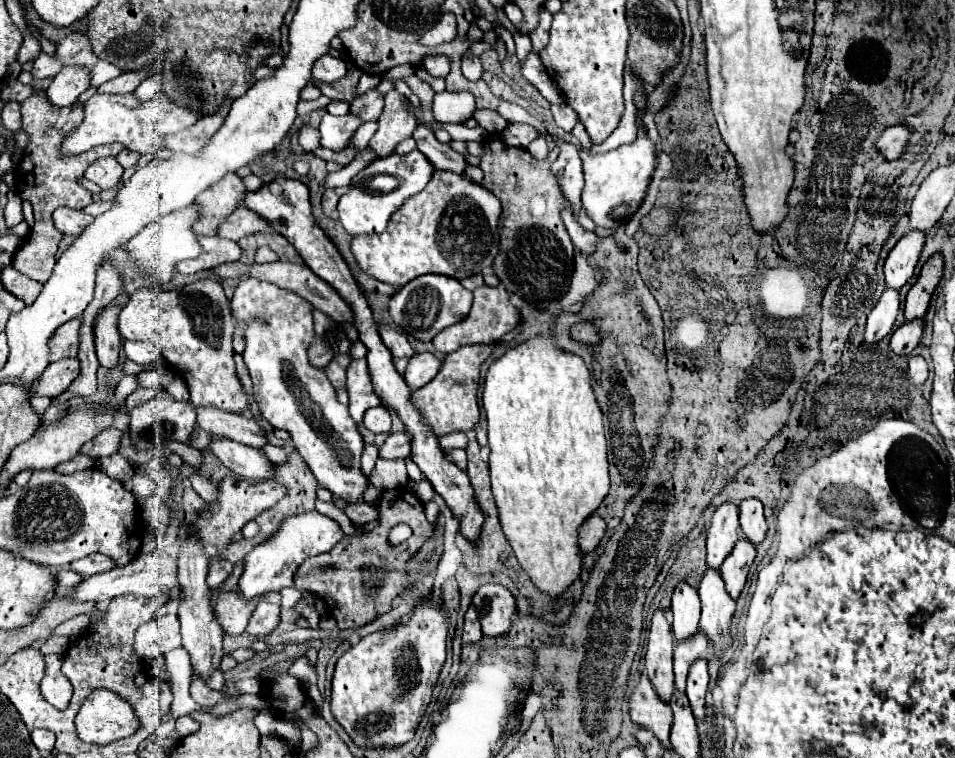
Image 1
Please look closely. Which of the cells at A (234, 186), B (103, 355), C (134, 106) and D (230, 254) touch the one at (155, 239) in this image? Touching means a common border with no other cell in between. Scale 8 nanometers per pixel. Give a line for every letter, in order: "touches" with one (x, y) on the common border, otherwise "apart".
A: touches (198, 218)
B: apart
C: apart
D: touches (194, 257)

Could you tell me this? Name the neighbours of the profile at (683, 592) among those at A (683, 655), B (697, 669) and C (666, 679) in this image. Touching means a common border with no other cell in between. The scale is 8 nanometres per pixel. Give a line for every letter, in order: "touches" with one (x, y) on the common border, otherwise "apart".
A: touches (688, 639)
B: apart
C: touches (671, 628)

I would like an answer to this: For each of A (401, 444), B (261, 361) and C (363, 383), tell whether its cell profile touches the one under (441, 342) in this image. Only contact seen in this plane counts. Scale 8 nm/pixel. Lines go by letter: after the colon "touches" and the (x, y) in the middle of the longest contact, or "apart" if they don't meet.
A: apart
B: apart
C: apart

